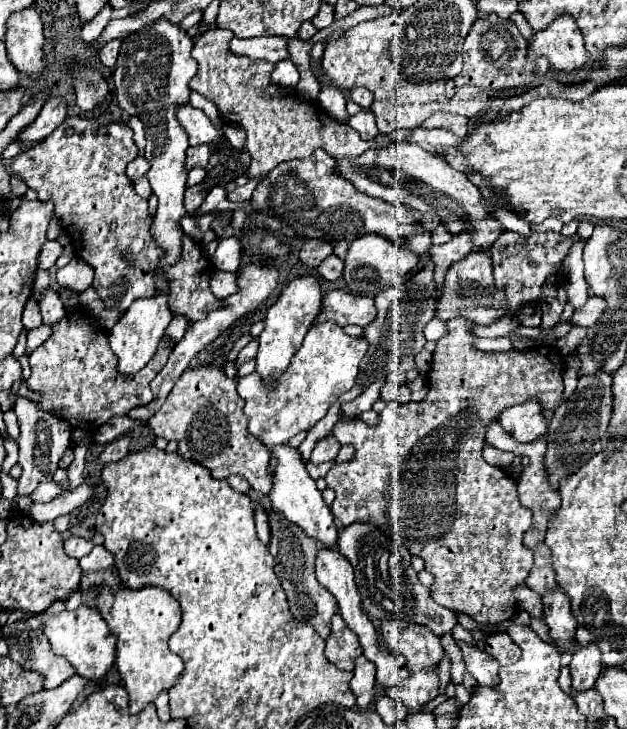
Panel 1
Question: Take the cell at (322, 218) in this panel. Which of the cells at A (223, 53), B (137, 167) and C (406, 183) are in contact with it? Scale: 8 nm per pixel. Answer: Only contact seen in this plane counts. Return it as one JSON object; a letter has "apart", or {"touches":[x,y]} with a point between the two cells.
{"A":{"touches":[301,158]},"B":"apart","C":{"touches":[361,190]}}

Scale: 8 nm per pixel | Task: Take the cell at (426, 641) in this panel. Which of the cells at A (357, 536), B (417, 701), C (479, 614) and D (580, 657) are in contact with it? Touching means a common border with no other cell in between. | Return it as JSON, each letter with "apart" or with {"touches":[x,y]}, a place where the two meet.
{"A":{"touches":[413,622]},"B":{"touches":[424,669]},"C":"apart","D":"apart"}

